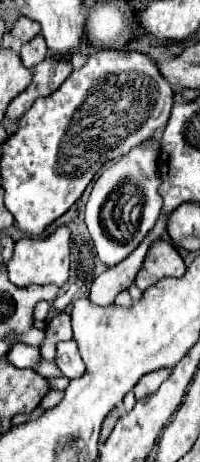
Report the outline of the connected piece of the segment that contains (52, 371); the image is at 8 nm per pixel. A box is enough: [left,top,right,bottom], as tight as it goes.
[34,359,62,379]

